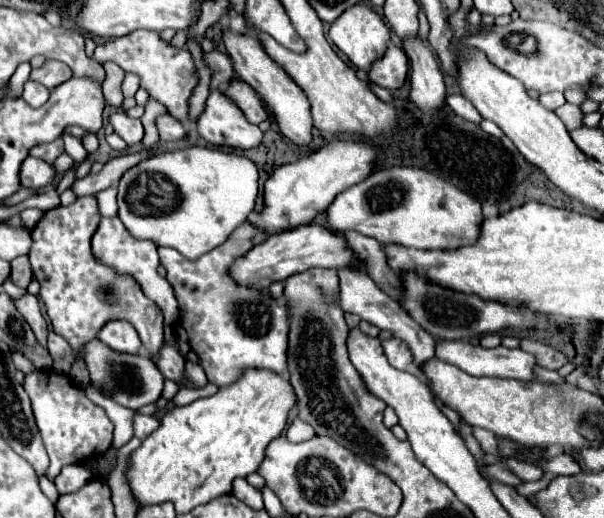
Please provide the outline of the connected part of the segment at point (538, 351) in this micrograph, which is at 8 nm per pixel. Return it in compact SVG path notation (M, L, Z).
M522 339L522 341L520 341L520 349L526 351L526 353L532 353L532 355L536 357L536 363L538 363L540 367L546 367L546 369L558 371L558 369L568 361L560 351L552 349L550 345L544 345L544 343L540 343L540 341Z

